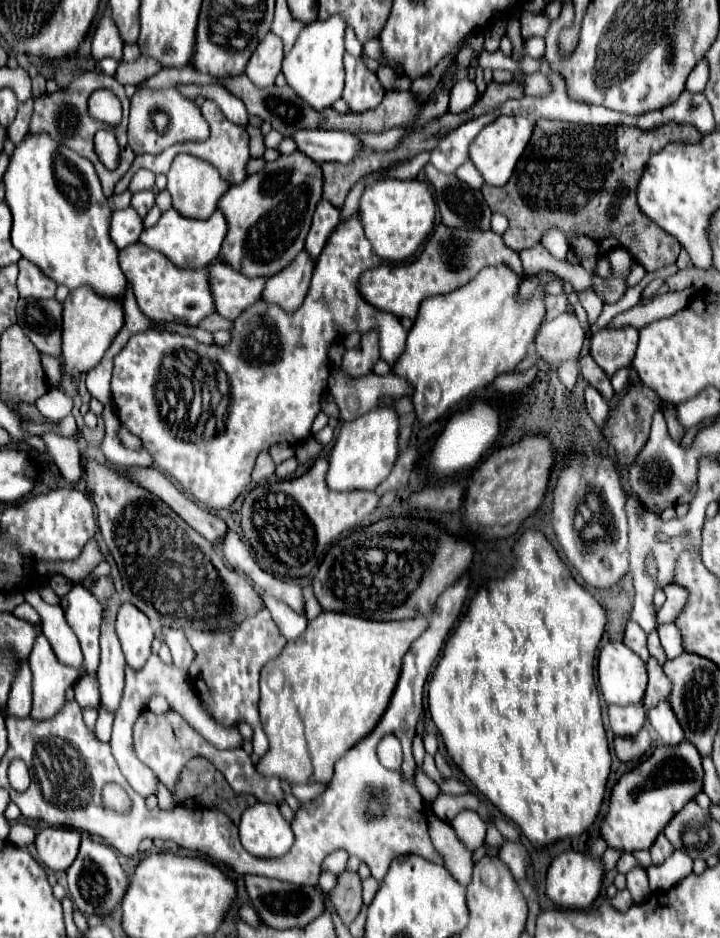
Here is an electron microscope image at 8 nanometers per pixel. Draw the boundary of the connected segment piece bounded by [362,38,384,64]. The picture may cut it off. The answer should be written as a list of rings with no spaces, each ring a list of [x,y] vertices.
[[[374,38],[374,40],[366,42],[366,44],[364,44],[362,54],[368,58],[376,58],[380,64],[384,64],[384,62],[382,62],[382,58],[380,58],[380,44],[378,44],[378,38]]]

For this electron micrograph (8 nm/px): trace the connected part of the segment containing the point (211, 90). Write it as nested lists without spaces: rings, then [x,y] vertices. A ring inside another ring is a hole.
[[[179,85],[176,89],[181,95],[191,100],[195,100],[197,97],[210,98],[224,110],[224,114],[228,114],[228,118],[232,122],[238,122],[242,126],[248,124],[246,104],[219,85]]]

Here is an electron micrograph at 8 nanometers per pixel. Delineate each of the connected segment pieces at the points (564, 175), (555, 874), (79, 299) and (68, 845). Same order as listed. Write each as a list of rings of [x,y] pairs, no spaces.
[[[538,120],[534,124],[532,140],[528,142],[522,158],[516,164],[516,170],[504,188],[496,186],[482,186],[484,200],[492,212],[504,214],[510,220],[510,228],[504,232],[504,242],[508,248],[520,252],[524,248],[532,248],[540,244],[542,234],[550,228],[556,228],[566,234],[570,248],[578,258],[592,258],[592,256],[606,256],[612,248],[622,246],[626,248],[638,264],[644,264],[648,272],[674,264],[680,252],[680,242],[662,230],[656,222],[652,222],[636,202],[638,182],[648,160],[660,152],[670,142],[678,144],[698,144],[702,134],[694,126],[682,126],[678,122],[668,122],[660,128],[640,130],[638,126],[580,126],[570,122],[552,122],[552,120]]]
[[[564,852],[558,858],[554,858],[550,868],[548,868],[548,874],[546,874],[546,896],[556,906],[584,910],[596,900],[596,896],[600,892],[602,876],[604,876],[604,870],[602,870],[598,858],[590,858],[584,852]]]
[[[82,286],[70,292],[70,296],[64,302],[62,312],[62,368],[68,376],[78,376],[94,368],[106,350],[110,348],[112,340],[124,326],[124,308],[120,302],[112,302],[106,298],[100,298],[92,292],[92,288]]]
[[[44,828],[36,836],[38,858],[50,870],[68,870],[74,862],[80,846],[80,834],[76,830],[60,830],[60,828]]]

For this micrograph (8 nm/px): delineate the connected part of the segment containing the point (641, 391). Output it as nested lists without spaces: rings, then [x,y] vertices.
[[[640,382],[632,384],[632,388],[628,388],[628,394],[620,400],[618,408],[614,412],[610,412],[610,420],[608,426],[602,428],[606,440],[610,446],[614,446],[616,458],[628,468],[634,464],[636,456],[640,454],[640,450],[644,448],[644,444],[648,442],[648,434],[650,434],[650,424],[652,424],[652,416],[660,406],[660,398],[646,386],[642,386]]]

